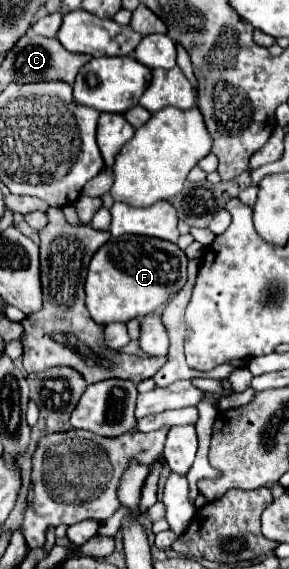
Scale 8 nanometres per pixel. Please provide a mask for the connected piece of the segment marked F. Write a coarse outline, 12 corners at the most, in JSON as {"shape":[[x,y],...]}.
{"shape":[[120,235],[92,257],[96,323],[156,313],[186,283],[186,253]]}

